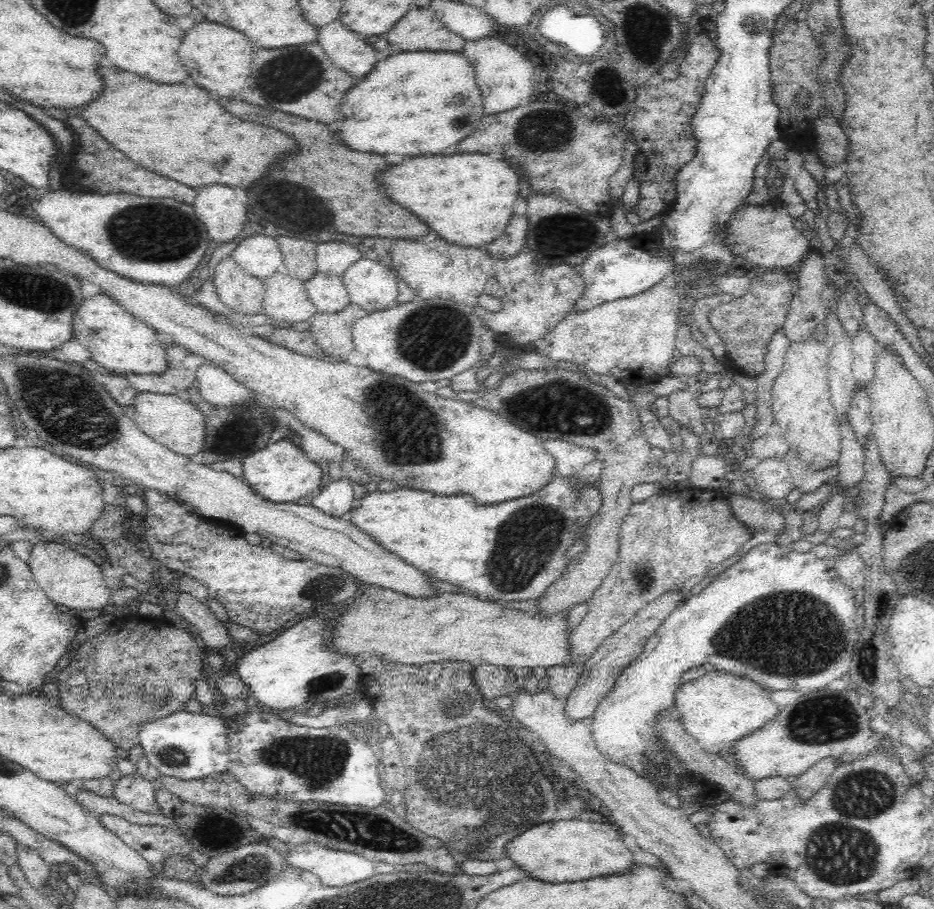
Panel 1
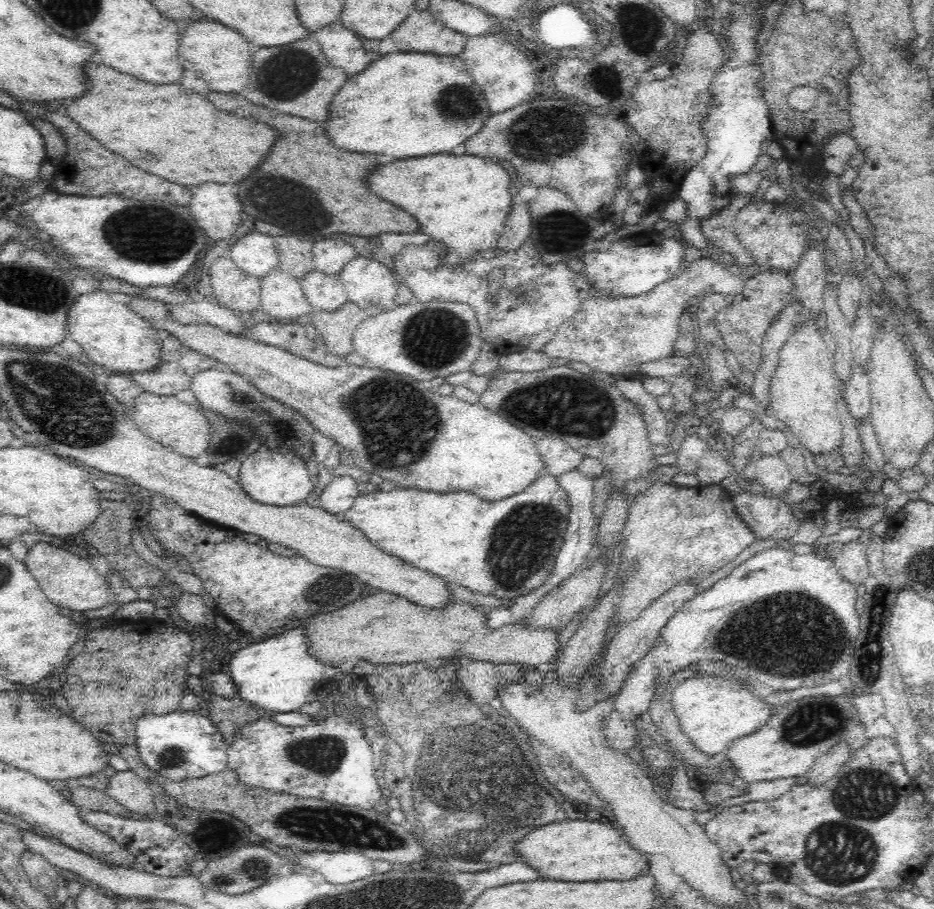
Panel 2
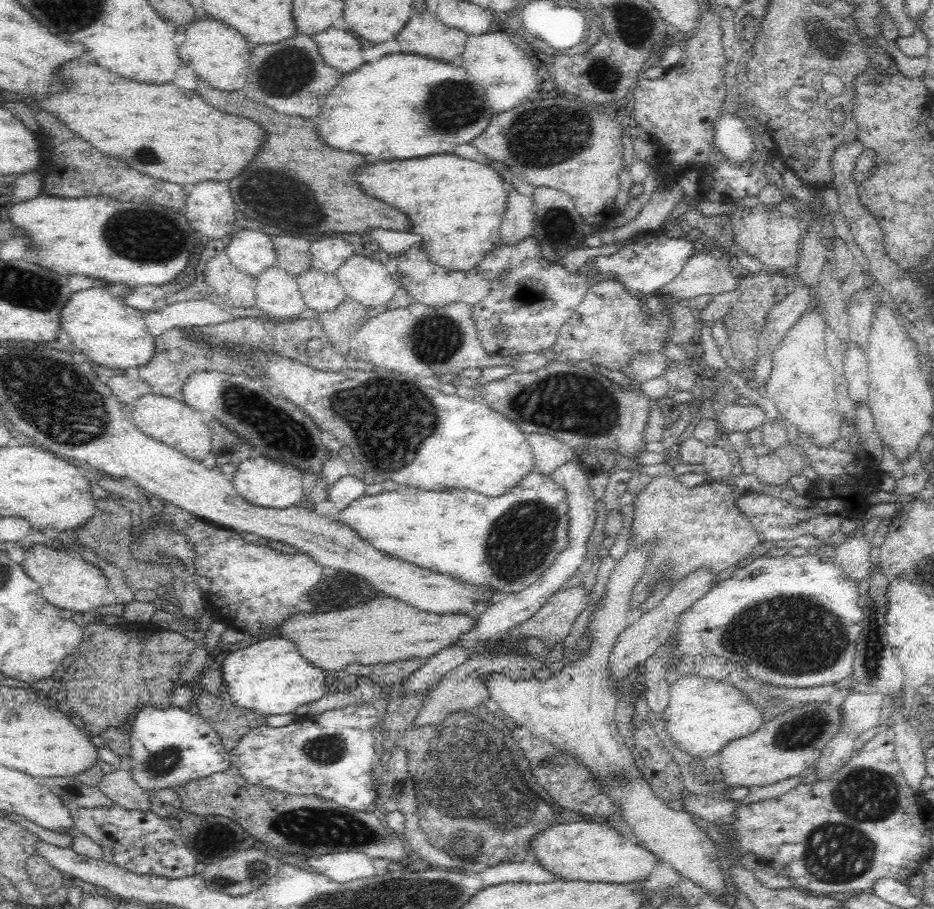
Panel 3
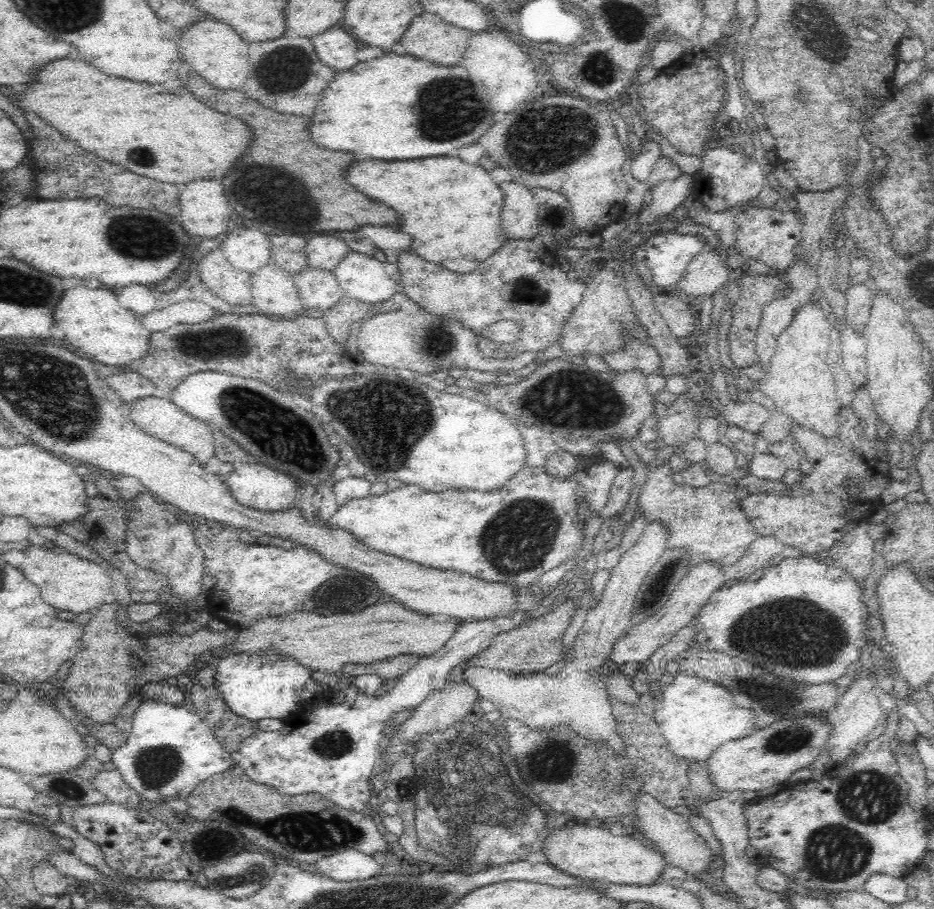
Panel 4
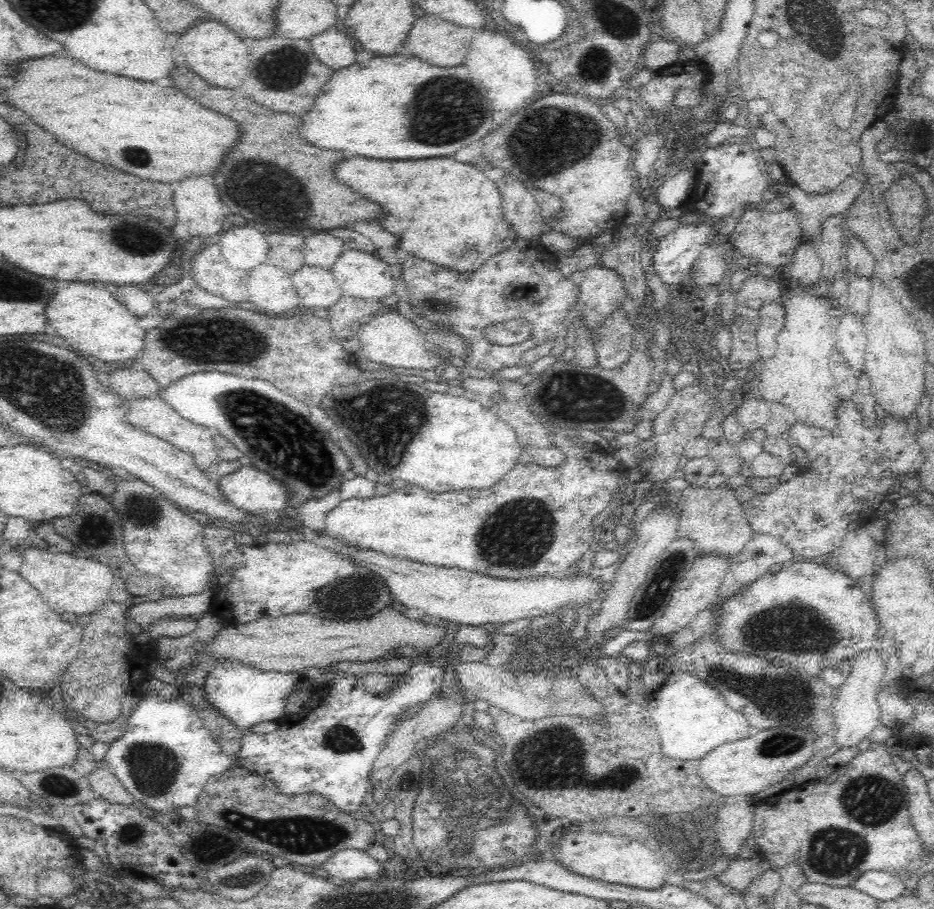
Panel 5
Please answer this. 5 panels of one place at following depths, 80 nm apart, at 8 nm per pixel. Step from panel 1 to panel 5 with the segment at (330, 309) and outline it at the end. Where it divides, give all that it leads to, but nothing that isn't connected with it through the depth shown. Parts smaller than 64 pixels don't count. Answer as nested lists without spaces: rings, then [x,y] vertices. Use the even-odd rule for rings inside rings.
[[[306,264],[291,273],[291,281],[298,296],[300,296],[301,310],[318,308],[329,309],[342,296],[334,275],[322,267],[313,267]]]

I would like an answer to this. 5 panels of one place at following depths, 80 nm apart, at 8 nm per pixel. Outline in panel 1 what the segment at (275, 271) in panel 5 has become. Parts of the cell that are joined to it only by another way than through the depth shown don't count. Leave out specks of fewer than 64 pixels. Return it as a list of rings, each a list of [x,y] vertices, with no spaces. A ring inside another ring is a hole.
[[[283,270],[270,274],[264,285],[263,310],[271,321],[286,320],[293,324],[309,320],[317,309],[308,299],[301,280]]]

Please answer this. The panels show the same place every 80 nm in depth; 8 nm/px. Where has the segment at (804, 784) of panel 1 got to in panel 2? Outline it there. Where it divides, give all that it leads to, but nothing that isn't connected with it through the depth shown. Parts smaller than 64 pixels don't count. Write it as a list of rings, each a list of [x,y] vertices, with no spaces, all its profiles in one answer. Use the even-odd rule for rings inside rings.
[[[843,740],[830,746],[828,752],[817,758],[806,773],[808,776],[807,786],[809,788],[818,787],[836,777],[840,772],[840,767],[848,762],[851,754],[852,750],[849,744]]]

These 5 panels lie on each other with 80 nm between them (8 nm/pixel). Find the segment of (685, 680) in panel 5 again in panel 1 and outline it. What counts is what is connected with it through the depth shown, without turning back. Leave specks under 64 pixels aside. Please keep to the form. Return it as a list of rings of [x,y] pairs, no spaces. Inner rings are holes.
[[[706,670],[698,680],[686,682],[675,692],[675,713],[680,717],[684,730],[706,750],[706,752],[725,754],[737,739],[752,734],[776,717],[776,704],[764,694],[764,689],[748,679],[725,672]]]

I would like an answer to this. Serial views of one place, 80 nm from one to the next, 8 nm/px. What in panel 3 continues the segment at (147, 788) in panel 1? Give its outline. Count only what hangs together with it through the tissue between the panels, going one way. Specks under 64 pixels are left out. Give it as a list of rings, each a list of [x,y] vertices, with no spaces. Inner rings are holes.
[[[119,768],[100,778],[97,788],[110,800],[128,810],[148,811],[149,795],[146,791],[135,786],[129,772],[125,768]]]

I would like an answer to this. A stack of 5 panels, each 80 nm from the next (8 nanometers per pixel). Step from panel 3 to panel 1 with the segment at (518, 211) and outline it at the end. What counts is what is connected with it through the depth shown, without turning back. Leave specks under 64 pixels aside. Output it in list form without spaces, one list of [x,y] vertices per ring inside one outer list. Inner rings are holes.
[[[516,214],[511,218],[512,222],[508,224],[503,236],[484,247],[494,258],[510,258],[525,248],[525,237],[529,232],[528,218]]]

